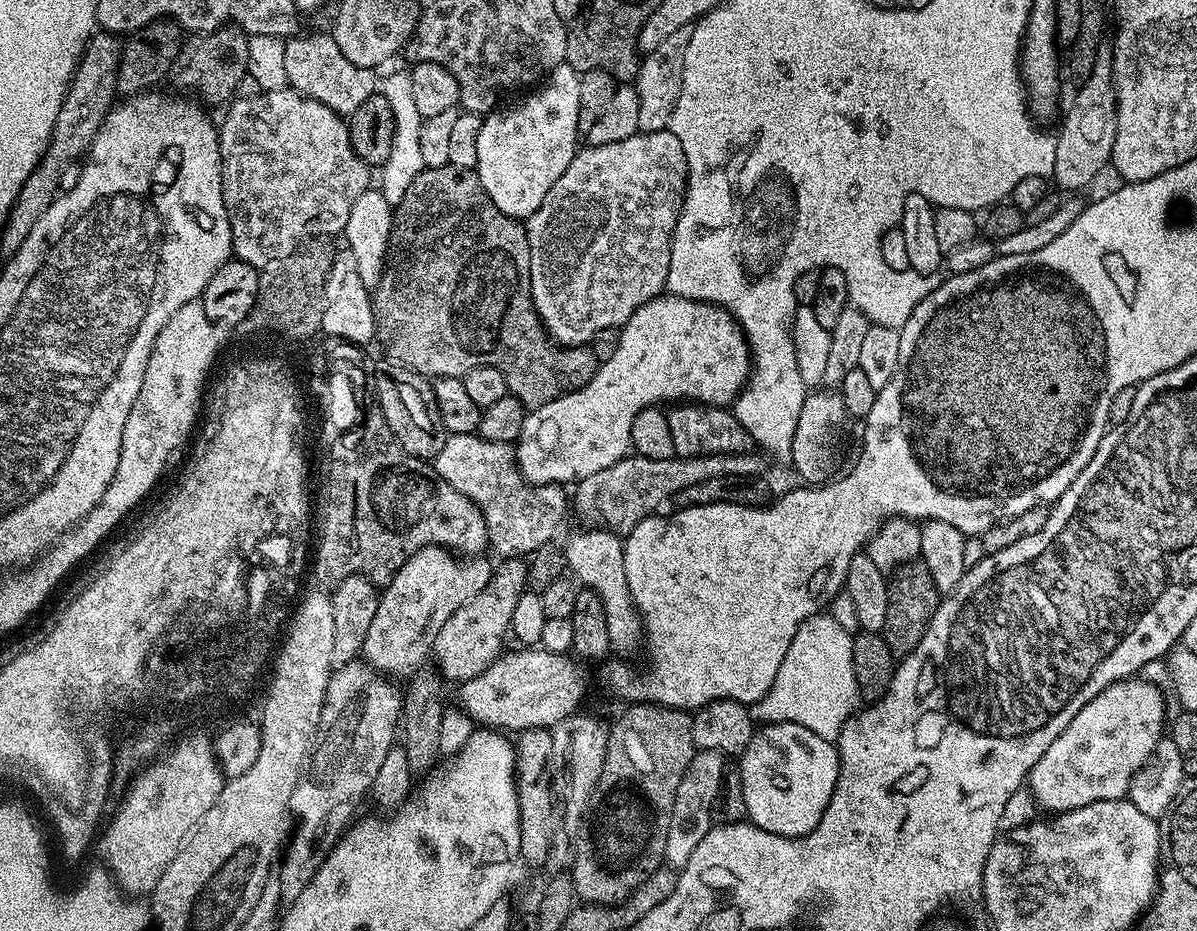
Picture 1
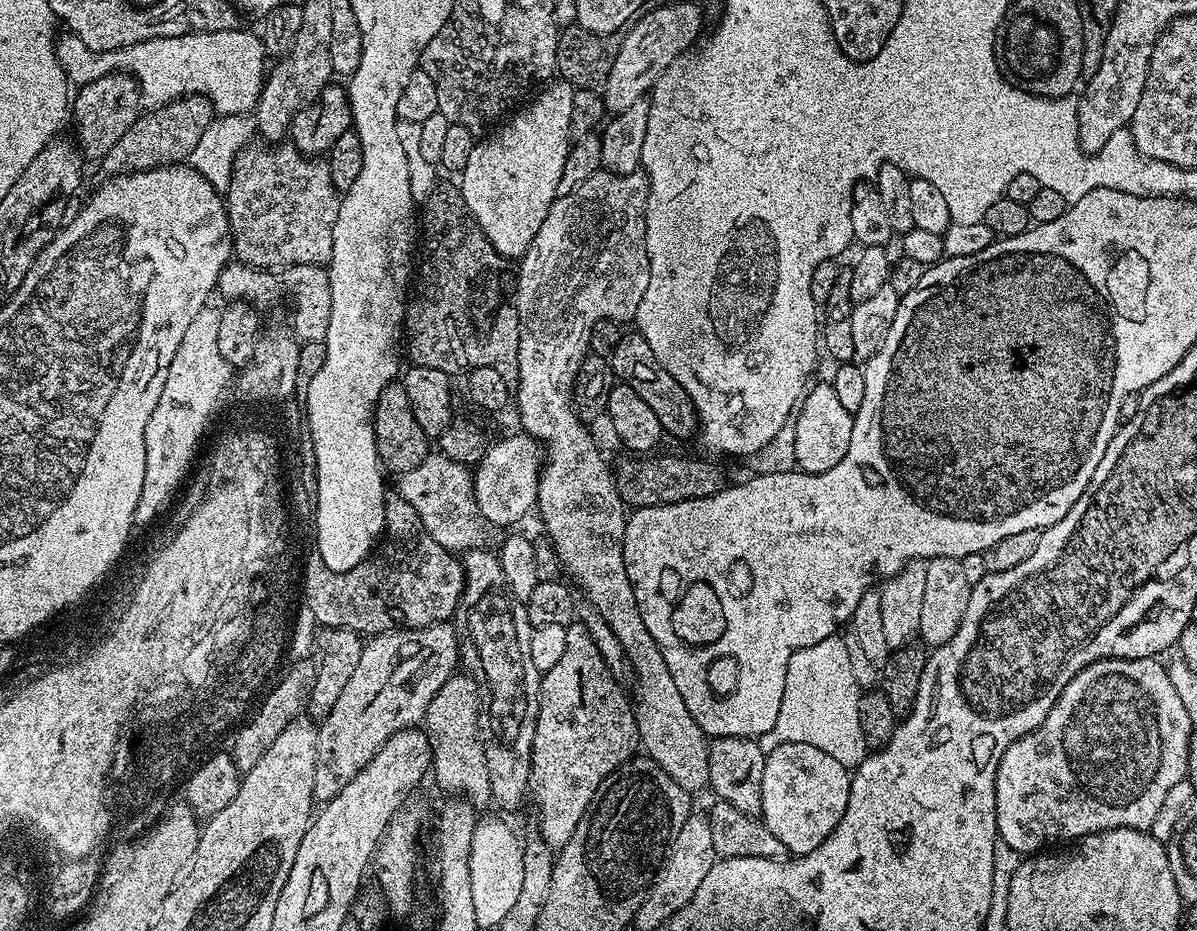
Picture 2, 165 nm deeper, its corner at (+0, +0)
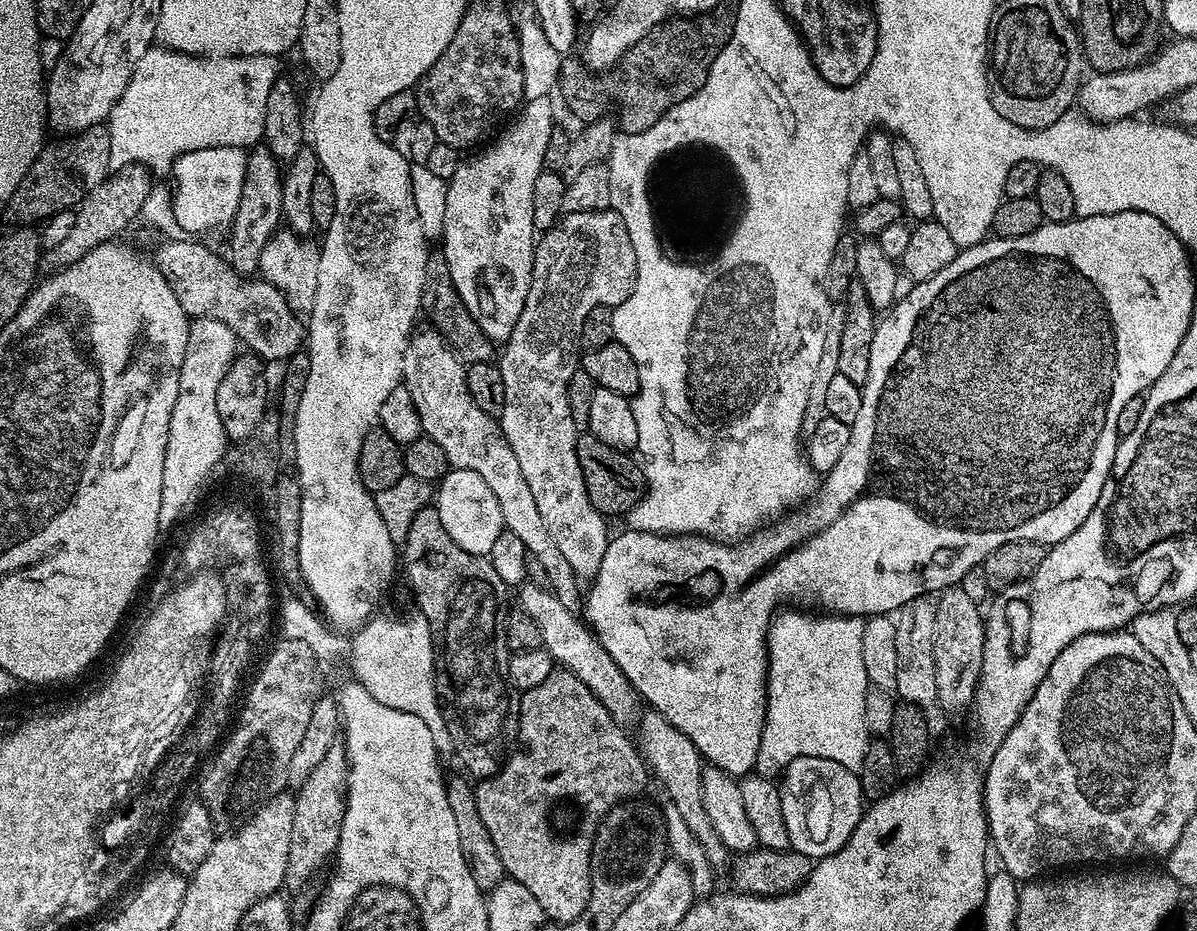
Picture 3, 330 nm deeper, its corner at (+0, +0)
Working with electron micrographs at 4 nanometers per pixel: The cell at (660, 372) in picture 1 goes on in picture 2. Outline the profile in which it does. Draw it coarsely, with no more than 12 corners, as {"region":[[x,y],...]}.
{"region":[[527,434],[475,465],[478,510],[508,530],[537,507],[542,448]]}

